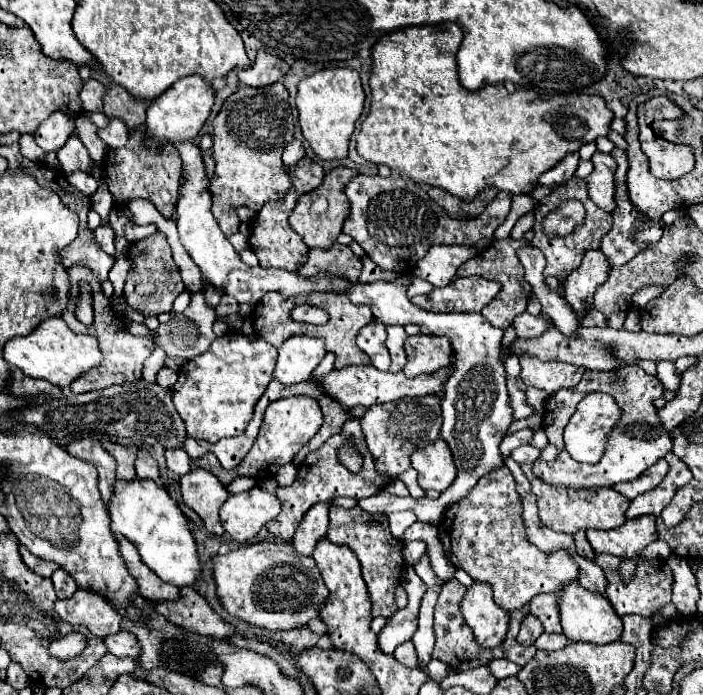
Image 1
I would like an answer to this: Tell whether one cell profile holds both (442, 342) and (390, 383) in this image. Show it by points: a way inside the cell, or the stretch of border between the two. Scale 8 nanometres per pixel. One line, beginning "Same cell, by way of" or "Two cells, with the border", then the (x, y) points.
Two cells, with the border (402, 371), (407, 377), (416, 377), (420, 376), (421, 373), (437, 372), (437, 369), (443, 368), (452, 363)

